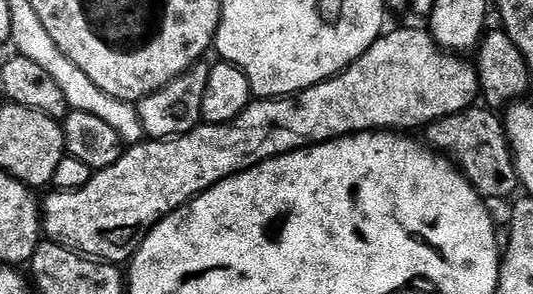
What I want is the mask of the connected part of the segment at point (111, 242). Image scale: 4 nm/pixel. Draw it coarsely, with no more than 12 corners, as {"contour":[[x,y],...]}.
{"contour":[[430,32],[228,125],[144,139],[41,201],[46,240],[127,263],[182,205],[283,153],[480,100]]}

